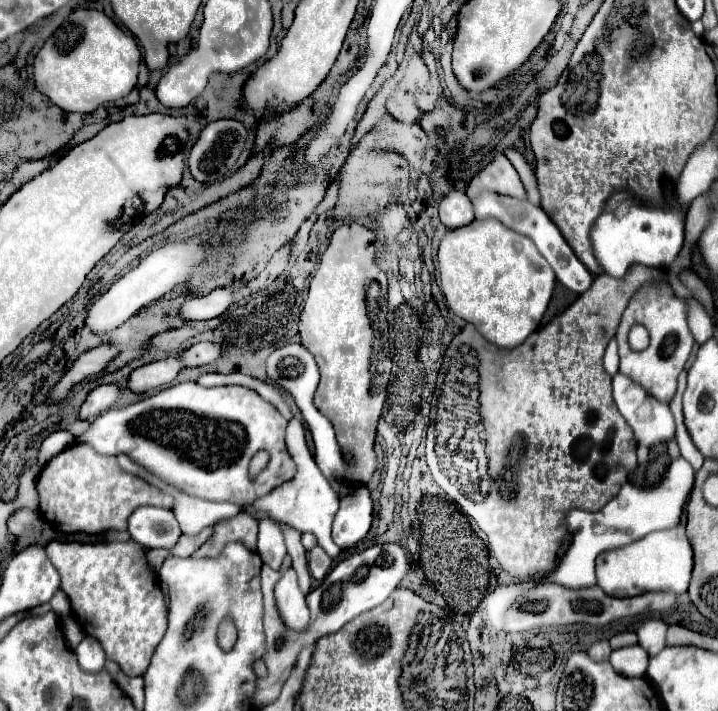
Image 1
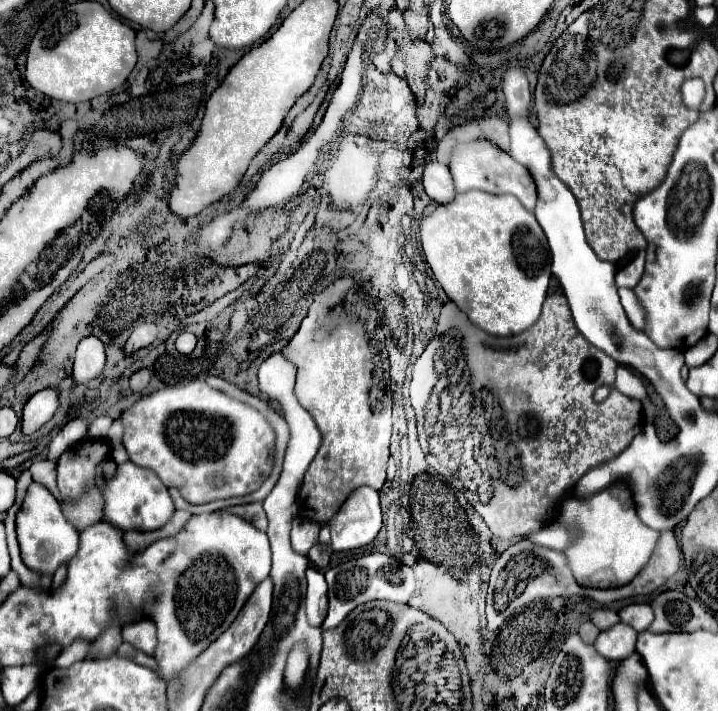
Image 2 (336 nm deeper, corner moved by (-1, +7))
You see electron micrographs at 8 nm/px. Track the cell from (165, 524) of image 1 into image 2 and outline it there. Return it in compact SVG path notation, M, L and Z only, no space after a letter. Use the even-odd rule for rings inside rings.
M132 461L120 463L116 473L106 481L102 489L102 515L108 523L122 531L154 531L168 523L168 519L174 513L174 503L168 493L168 487L160 481L160 477L146 467L138 467Z

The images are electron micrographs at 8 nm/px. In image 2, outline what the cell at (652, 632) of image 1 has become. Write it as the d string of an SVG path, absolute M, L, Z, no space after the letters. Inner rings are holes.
M632 603L632 605L626 605L618 611L620 615L620 621L634 627L636 631L646 631L648 625L652 623L652 607L646 605L646 603Z

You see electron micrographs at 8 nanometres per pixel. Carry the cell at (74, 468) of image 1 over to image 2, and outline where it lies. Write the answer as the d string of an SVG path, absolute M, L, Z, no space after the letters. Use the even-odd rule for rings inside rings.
M84 441L74 445L64 457L58 461L58 487L62 497L76 499L80 497L88 485L94 483L94 469L110 455L110 447L106 441Z

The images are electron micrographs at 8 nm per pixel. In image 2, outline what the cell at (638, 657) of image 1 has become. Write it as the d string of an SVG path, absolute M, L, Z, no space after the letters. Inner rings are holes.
M616 623L606 631L600 631L600 635L594 641L594 649L606 657L608 661L622 661L624 657L634 653L638 633L624 623Z

